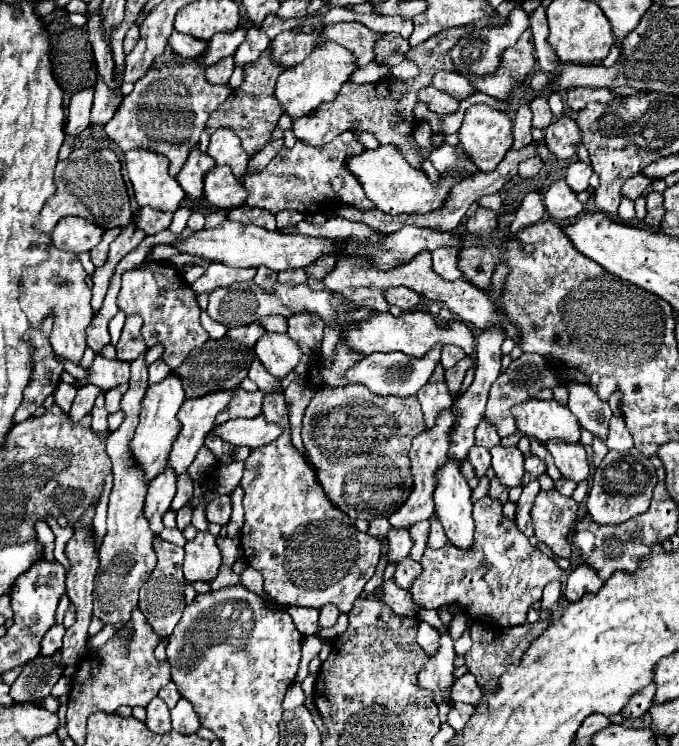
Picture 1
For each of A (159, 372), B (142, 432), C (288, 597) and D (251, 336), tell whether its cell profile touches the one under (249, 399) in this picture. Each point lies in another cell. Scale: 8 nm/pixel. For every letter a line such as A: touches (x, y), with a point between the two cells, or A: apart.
A: apart
B: apart
C: touches (262, 404)
D: apart

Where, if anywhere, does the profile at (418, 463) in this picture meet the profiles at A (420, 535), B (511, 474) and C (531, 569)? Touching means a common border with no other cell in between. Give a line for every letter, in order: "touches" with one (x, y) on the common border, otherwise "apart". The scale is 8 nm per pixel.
A: touches (418, 521)
B: apart
C: apart

